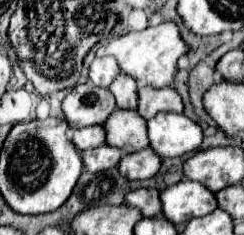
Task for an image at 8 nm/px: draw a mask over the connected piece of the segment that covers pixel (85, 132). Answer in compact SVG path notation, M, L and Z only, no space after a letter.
M85 126L85 128L75 130L73 144L83 152L83 150L97 148L97 146L105 144L105 138L107 138L105 126Z

